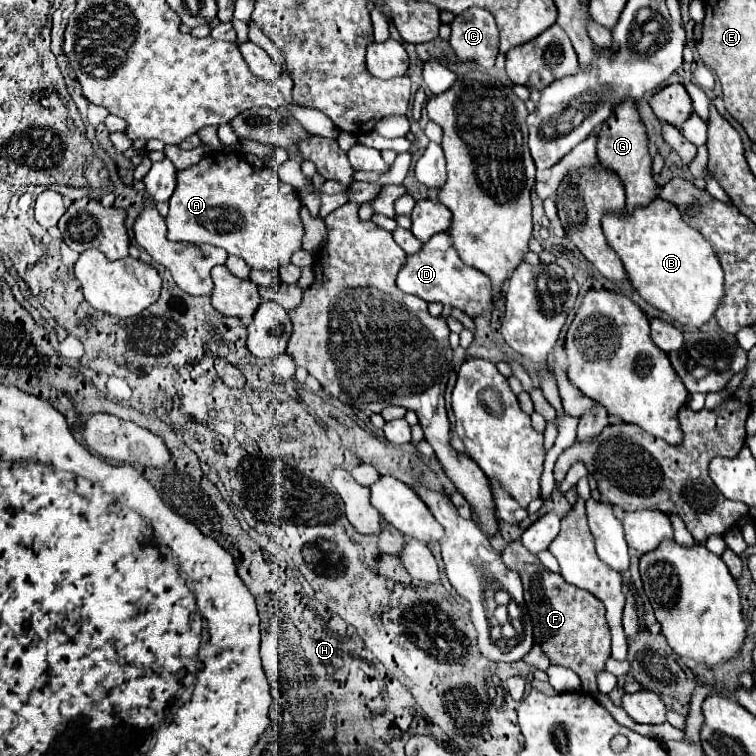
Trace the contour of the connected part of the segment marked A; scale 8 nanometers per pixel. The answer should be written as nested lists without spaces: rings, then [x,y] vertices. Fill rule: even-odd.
[[[209,153],[197,165],[177,171],[177,189],[169,199],[167,215],[167,239],[185,241],[195,245],[215,245],[225,249],[229,255],[245,259],[251,269],[279,269],[289,263],[291,255],[301,249],[303,223],[299,219],[301,201],[297,191],[283,183],[275,169],[261,167],[259,171],[249,165],[243,155],[237,153]]]

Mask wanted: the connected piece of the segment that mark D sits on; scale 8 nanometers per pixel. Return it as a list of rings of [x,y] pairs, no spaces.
[[[449,231],[437,233],[435,237],[431,237],[431,241],[423,245],[419,253],[407,257],[407,263],[397,275],[397,287],[405,293],[423,297],[425,301],[441,301],[443,305],[453,305],[469,317],[479,317],[493,303],[491,279],[485,273],[479,273],[479,269],[469,267],[459,259]]]

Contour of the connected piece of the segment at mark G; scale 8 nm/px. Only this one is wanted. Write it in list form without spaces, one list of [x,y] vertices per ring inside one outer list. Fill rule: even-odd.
[[[623,101],[623,105],[617,105],[615,113],[611,113],[611,117],[607,117],[607,121],[603,121],[603,125],[599,127],[597,137],[599,137],[599,145],[597,145],[599,163],[607,169],[613,169],[625,185],[627,211],[631,213],[637,205],[651,203],[655,197],[657,185],[651,173],[651,155],[647,149],[645,125],[639,117],[635,101]]]

